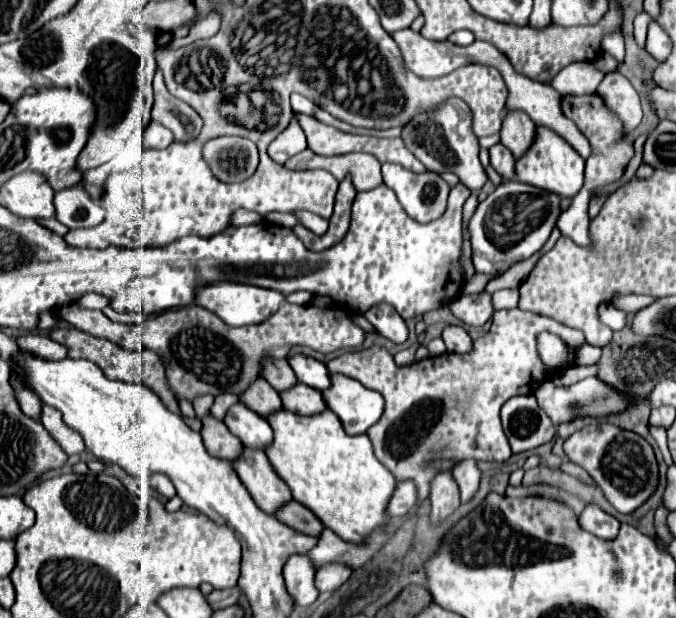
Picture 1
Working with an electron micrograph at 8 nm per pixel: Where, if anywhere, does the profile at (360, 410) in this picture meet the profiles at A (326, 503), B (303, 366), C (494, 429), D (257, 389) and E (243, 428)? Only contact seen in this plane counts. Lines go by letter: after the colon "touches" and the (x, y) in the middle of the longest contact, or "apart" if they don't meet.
A: touches (342, 425)
B: touches (329, 383)
C: touches (369, 389)
D: apart
E: apart

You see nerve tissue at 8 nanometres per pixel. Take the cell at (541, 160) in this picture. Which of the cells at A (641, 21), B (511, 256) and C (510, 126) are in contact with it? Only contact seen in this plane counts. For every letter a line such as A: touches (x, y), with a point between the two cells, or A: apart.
A: apart
B: touches (539, 187)
C: touches (531, 143)

